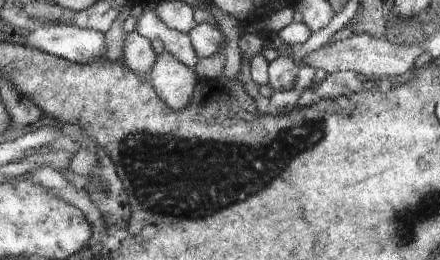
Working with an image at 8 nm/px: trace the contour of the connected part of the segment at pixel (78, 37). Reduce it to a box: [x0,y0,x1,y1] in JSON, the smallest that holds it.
[27,25,105,64]

